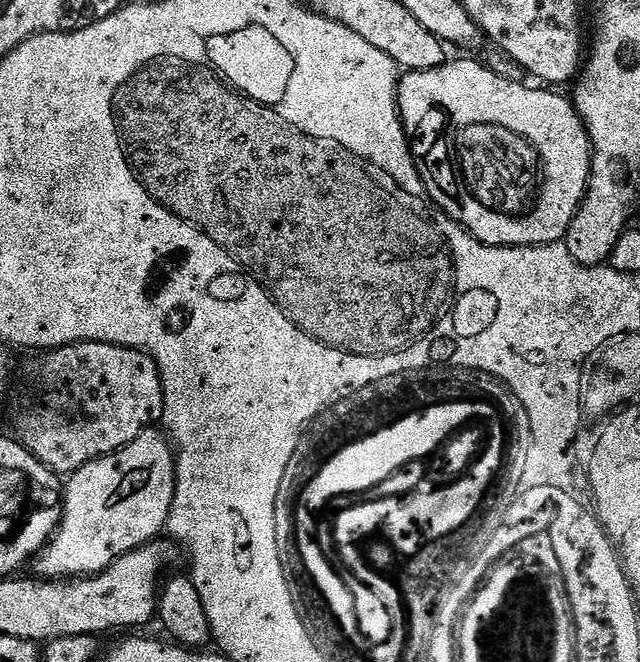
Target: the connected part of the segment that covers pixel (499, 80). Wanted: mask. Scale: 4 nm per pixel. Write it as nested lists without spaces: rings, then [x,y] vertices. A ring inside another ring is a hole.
[[[456,60],[425,72],[404,72],[400,78],[400,121],[404,124],[404,133],[412,145],[412,156],[416,160],[416,169],[420,172],[428,196],[454,222],[462,225],[475,240],[495,248],[531,248],[533,244],[559,244],[574,222],[574,214],[584,201],[588,192],[588,180],[592,174],[592,141],[588,138],[588,129],[576,113],[576,105],[571,99],[559,96],[559,91],[544,86],[527,88],[527,83],[507,80],[494,74],[487,63],[476,60]]]

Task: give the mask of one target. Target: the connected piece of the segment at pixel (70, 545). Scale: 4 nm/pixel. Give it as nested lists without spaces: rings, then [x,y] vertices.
[[[149,426],[138,434],[138,438],[134,438],[134,442],[130,442],[124,448],[119,448],[116,452],[112,452],[109,456],[100,456],[96,460],[92,460],[89,464],[83,466],[67,477],[66,483],[62,488],[62,515],[60,517],[60,526],[56,533],[52,535],[52,539],[48,541],[46,547],[40,551],[39,556],[35,557],[36,564],[35,575],[40,578],[79,578],[81,576],[96,576],[100,572],[104,572],[109,566],[116,561],[119,556],[127,552],[133,552],[135,548],[140,548],[144,544],[148,544],[151,540],[157,539],[168,527],[168,515],[170,514],[170,506],[174,502],[174,490],[176,489],[176,458],[174,455],[173,445],[170,443],[169,437],[163,431],[155,432],[155,427]]]

